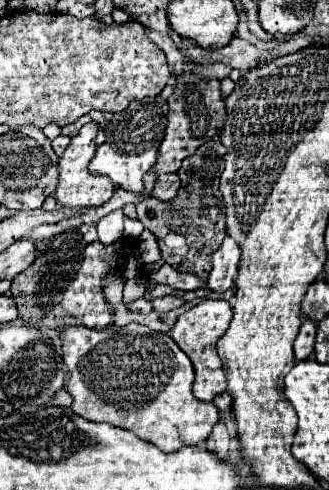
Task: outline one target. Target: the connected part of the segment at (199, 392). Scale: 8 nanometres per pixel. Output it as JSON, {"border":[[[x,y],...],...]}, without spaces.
{"border":[[[205,298],[185,314],[181,314],[171,330],[171,338],[177,342],[177,346],[189,356],[193,368],[195,368],[195,382],[193,382],[193,394],[197,400],[211,402],[215,396],[223,394],[227,390],[227,380],[223,372],[221,358],[217,354],[217,340],[223,336],[223,332],[229,328],[231,322],[231,306],[225,300],[211,300]]]}

